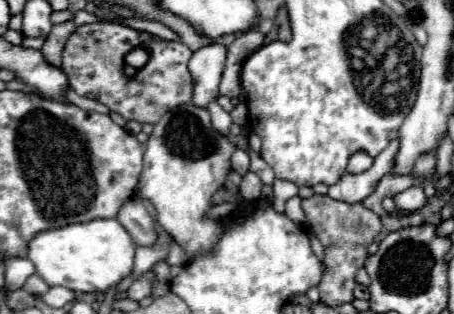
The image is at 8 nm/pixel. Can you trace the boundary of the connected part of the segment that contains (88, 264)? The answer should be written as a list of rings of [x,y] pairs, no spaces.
[[[89,220],[87,224],[67,224],[61,228],[49,228],[47,232],[35,234],[27,244],[27,258],[35,266],[35,274],[45,280],[49,288],[65,286],[73,292],[107,292],[111,286],[119,284],[125,276],[129,276],[133,268],[135,242],[127,234],[127,230],[119,224],[119,220]]]

